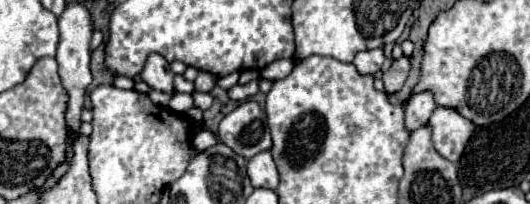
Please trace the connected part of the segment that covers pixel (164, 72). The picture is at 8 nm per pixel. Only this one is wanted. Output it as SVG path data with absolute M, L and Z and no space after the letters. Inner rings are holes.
M150 53L150 55L148 55L146 65L144 65L140 77L142 77L152 89L166 91L166 93L170 93L170 91L174 89L174 85L172 85L174 73L170 71L170 63L168 63L166 59L162 59L162 55L158 55L158 53Z

